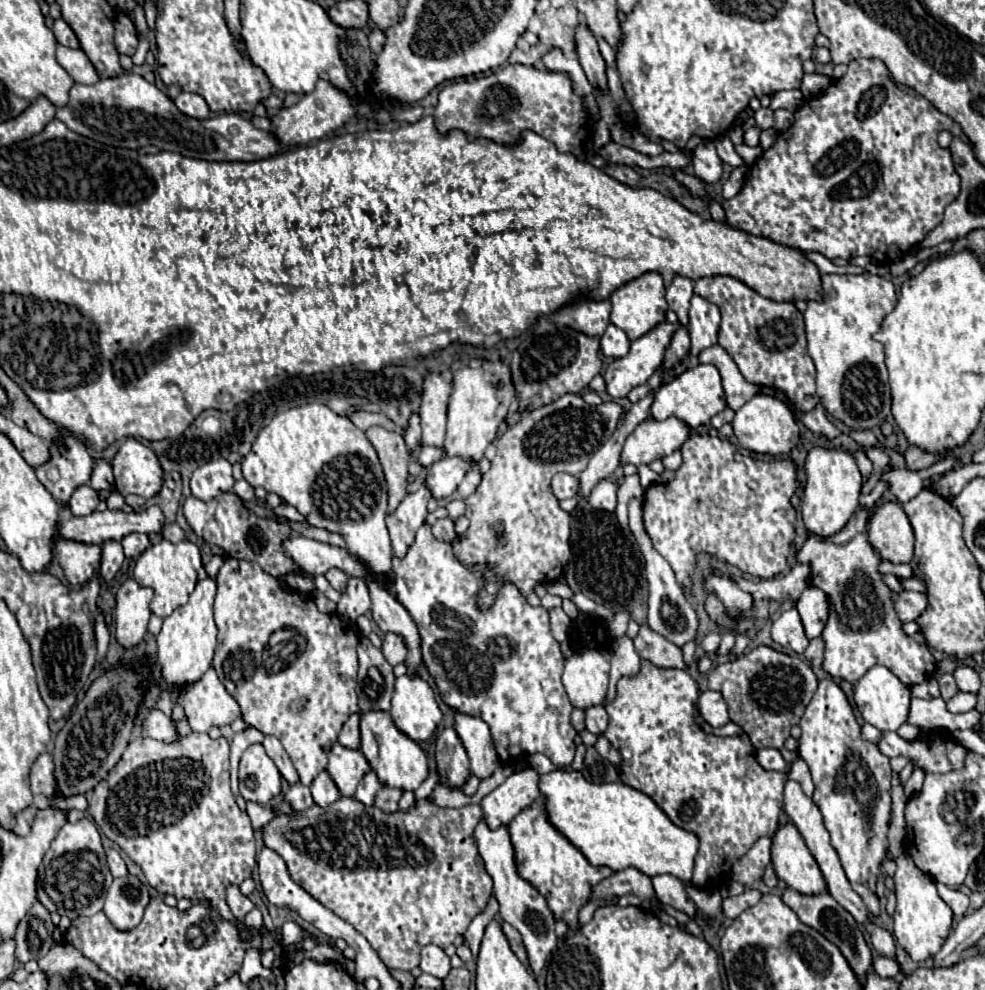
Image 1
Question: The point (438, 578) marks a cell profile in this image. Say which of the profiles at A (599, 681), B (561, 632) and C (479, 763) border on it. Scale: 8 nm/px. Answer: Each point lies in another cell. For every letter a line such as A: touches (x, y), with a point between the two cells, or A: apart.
A: touches (563, 685)
B: touches (550, 629)
C: touches (488, 728)

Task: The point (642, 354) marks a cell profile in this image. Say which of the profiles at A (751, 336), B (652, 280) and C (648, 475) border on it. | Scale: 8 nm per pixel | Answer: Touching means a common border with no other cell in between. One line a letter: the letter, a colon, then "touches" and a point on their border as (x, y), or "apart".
A: apart
B: touches (648, 331)
C: apart

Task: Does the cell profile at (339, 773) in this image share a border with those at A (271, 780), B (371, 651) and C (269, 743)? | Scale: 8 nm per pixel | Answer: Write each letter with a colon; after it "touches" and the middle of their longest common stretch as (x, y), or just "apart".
A: apart
B: apart
C: apart

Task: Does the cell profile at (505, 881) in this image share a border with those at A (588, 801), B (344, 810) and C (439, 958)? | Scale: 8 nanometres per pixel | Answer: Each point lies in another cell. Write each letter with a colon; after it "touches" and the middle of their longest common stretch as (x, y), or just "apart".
A: apart
B: touches (481, 857)
C: apart

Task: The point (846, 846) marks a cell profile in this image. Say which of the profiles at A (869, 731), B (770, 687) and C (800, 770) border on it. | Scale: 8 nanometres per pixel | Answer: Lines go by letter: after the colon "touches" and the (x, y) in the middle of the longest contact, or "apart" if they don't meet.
A: touches (866, 739)
B: touches (808, 703)
C: touches (809, 773)

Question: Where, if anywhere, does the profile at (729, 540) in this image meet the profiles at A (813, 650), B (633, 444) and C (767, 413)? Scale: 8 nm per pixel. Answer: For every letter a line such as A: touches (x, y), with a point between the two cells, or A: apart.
A: apart
B: touches (685, 440)
C: touches (743, 450)

